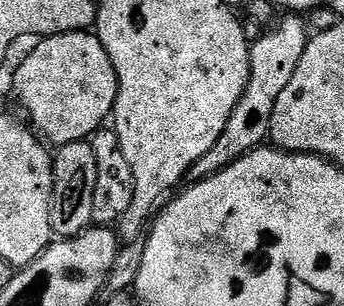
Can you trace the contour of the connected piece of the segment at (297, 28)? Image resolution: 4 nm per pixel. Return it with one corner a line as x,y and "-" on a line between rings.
286,16
283,22
275,21
267,29
271,29
267,34
253,39
250,48
248,88
244,90
244,96
240,96
240,104
236,104
236,108
232,110
224,132
220,132
220,140
216,140
216,144
212,144
212,148
208,148
208,152
204,152
204,156
200,156
200,160
196,160
196,164
192,164
192,168
186,173
187,183
193,184
208,176
216,176
216,172
236,164
236,160
259,149
269,139
276,100
280,100
280,92
284,92
288,80
292,80
292,72
296,72
296,64
300,64
300,56
304,56
308,41
307,23
298,18
301,17

